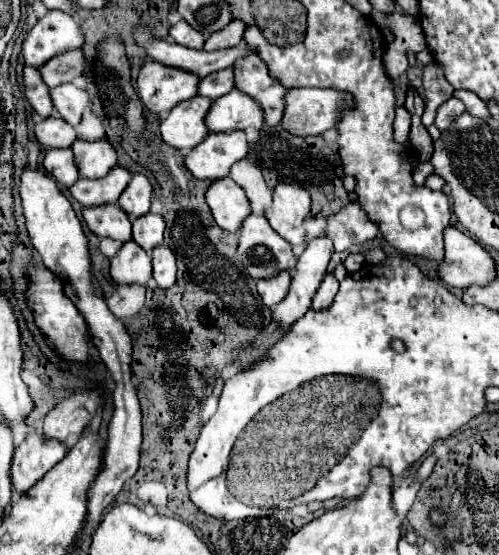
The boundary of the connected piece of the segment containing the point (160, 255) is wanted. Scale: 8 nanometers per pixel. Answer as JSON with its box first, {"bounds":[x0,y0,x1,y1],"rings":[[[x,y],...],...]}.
{"bounds":[153,246,175,288],"rings":[[[167,246],[153,250],[153,278],[159,288],[171,288],[175,284],[175,254]]]}

